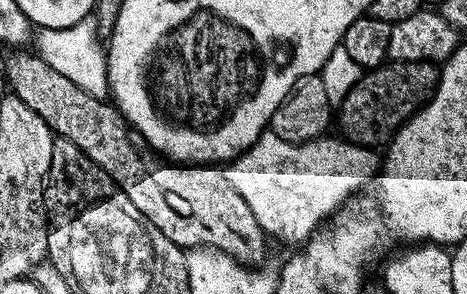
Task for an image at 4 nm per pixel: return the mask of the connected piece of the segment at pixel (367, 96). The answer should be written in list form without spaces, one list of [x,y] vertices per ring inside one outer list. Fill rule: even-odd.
[[[419,60],[413,64],[385,62],[378,68],[365,71],[359,82],[350,90],[350,94],[346,94],[346,98],[338,105],[339,135],[351,144],[360,144],[364,148],[373,150],[379,149],[379,144],[380,147],[387,145],[400,127],[432,99],[439,81],[440,68],[430,60]]]

